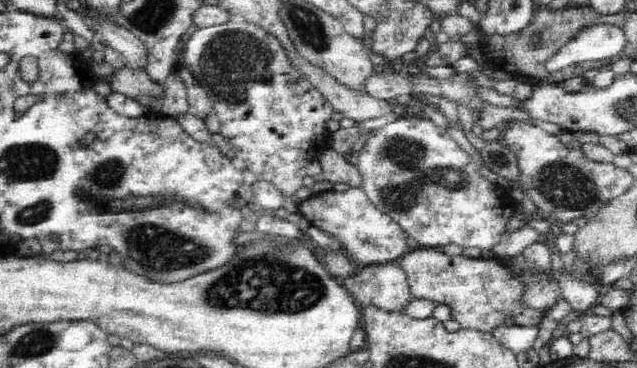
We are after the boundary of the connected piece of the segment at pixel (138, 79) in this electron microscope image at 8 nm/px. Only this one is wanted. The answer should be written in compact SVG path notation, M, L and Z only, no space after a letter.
M119 69L107 79L113 93L121 93L125 97L155 97L165 93L165 87L159 87L147 77L147 71L133 71L133 69Z

